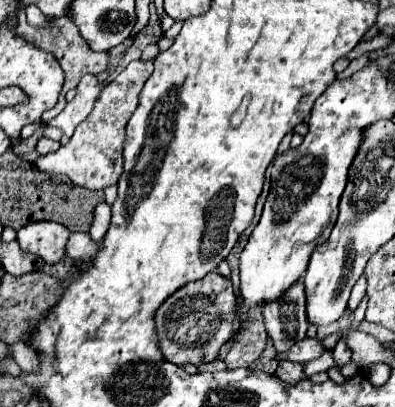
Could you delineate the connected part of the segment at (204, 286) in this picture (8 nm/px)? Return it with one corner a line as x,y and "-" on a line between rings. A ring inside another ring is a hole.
214,271
200,281
192,281
180,287
156,311
156,331
164,359
176,365
214,361
220,355
222,345
234,337
236,303
238,299
234,295
230,279

